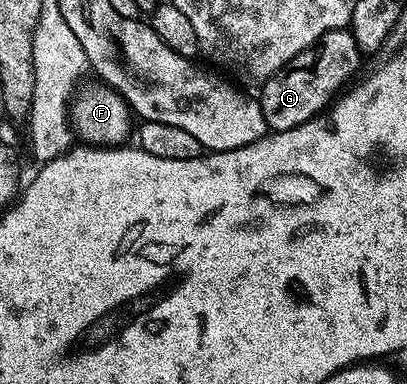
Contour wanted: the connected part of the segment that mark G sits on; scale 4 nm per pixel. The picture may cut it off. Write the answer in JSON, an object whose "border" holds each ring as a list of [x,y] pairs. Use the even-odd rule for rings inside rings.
{"border":[[[350,28],[329,31],[320,41],[301,51],[284,69],[262,82],[263,97],[258,98],[258,103],[268,130],[289,131],[320,116],[336,100],[338,89],[358,71],[363,60],[364,54]]]}

